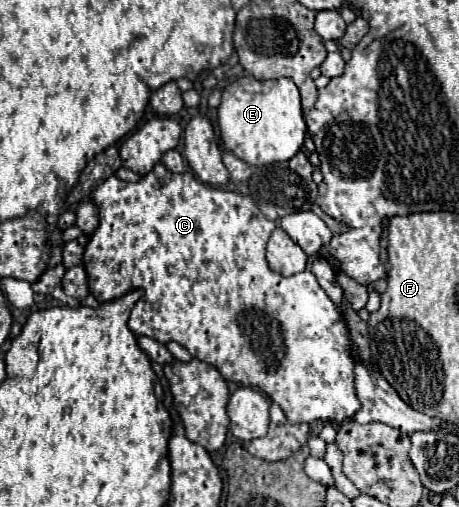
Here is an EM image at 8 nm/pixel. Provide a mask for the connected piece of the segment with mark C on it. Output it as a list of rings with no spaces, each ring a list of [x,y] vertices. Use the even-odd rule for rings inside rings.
[[[157,163],[155,169],[151,173],[147,173],[145,177],[141,177],[141,181],[137,181],[137,183],[121,181],[115,175],[107,177],[103,183],[99,183],[99,187],[91,193],[91,197],[99,209],[99,227],[91,233],[85,253],[83,253],[83,267],[87,271],[89,291],[95,295],[95,299],[99,303],[105,303],[105,301],[121,297],[127,291],[133,291],[137,287],[145,289],[145,295],[139,299],[139,303],[135,305],[135,309],[129,317],[129,327],[135,335],[151,337],[151,339],[159,341],[161,345],[165,345],[169,341],[183,345],[191,353],[191,357],[213,365],[225,381],[233,381],[237,385],[245,385],[245,387],[251,387],[251,389],[257,389],[257,391],[269,395],[271,401],[275,401],[283,409],[289,423],[313,423],[313,421],[341,423],[341,421],[351,419],[355,415],[355,411],[359,409],[359,401],[355,397],[355,387],[353,387],[353,359],[347,351],[349,333],[345,329],[345,323],[341,321],[339,313],[335,311],[333,301],[319,287],[319,283],[315,281],[311,271],[303,271],[303,273],[297,273],[287,279],[287,277],[269,269],[267,259],[265,259],[265,245],[267,245],[271,231],[277,227],[277,221],[267,219],[261,213],[261,209],[257,207],[257,203],[251,199],[251,195],[243,195],[243,193],[229,191],[223,187],[205,185],[191,171],[173,173],[163,163]]]

